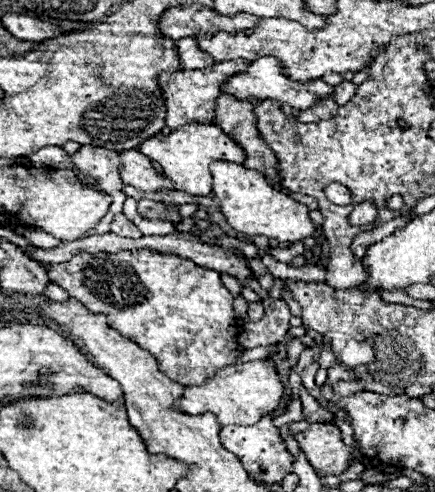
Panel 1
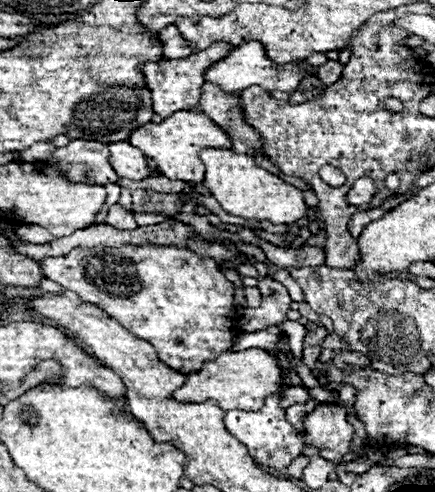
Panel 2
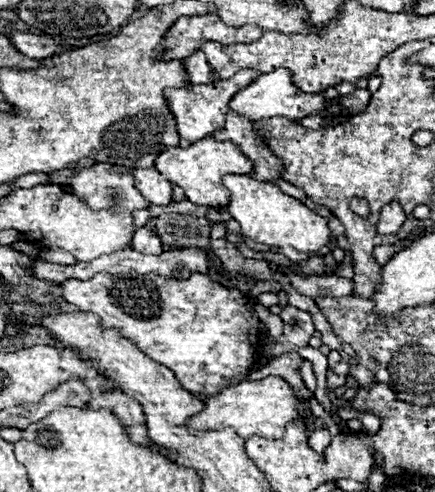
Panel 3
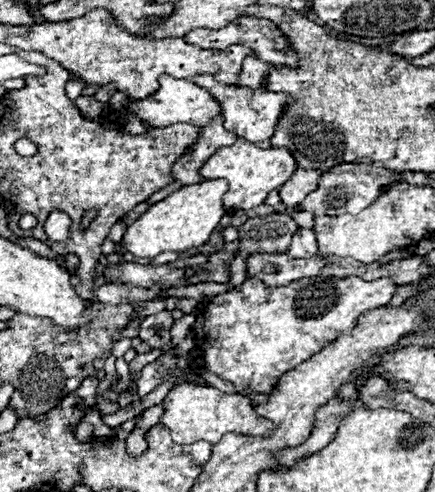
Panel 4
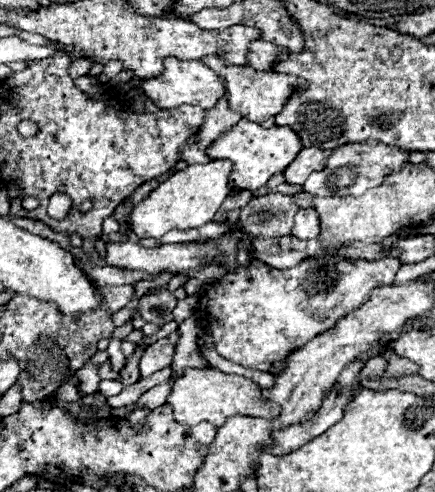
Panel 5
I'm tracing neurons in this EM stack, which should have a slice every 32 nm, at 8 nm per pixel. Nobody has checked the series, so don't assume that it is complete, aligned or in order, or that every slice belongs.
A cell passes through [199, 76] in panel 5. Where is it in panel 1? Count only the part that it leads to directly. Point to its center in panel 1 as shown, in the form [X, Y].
[265, 80]

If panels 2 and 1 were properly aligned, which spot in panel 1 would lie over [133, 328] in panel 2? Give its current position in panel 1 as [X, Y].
[132, 337]

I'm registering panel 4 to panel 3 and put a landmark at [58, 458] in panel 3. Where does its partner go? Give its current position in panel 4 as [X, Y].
[398, 458]

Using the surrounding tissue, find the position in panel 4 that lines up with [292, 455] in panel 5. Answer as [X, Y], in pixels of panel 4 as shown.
[288, 474]

